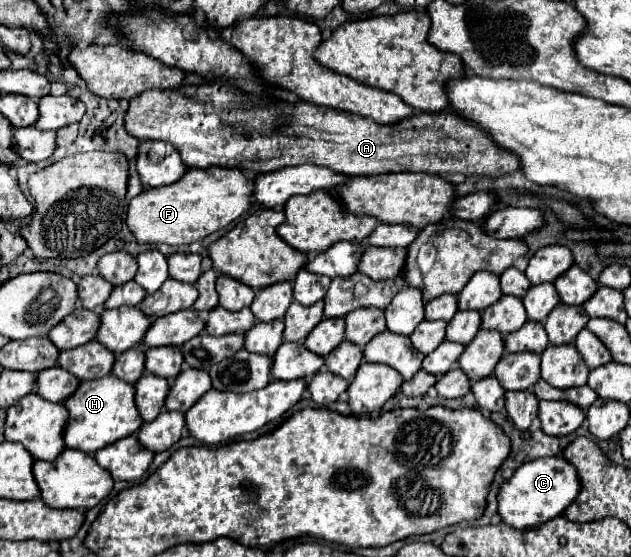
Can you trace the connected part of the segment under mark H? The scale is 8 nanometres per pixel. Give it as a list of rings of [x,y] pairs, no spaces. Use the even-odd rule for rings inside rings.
[[[114,374],[100,380],[80,382],[78,390],[64,400],[64,406],[68,408],[68,422],[64,428],[66,446],[94,454],[96,450],[138,432],[142,418],[134,404],[134,392],[132,384],[116,378]]]

